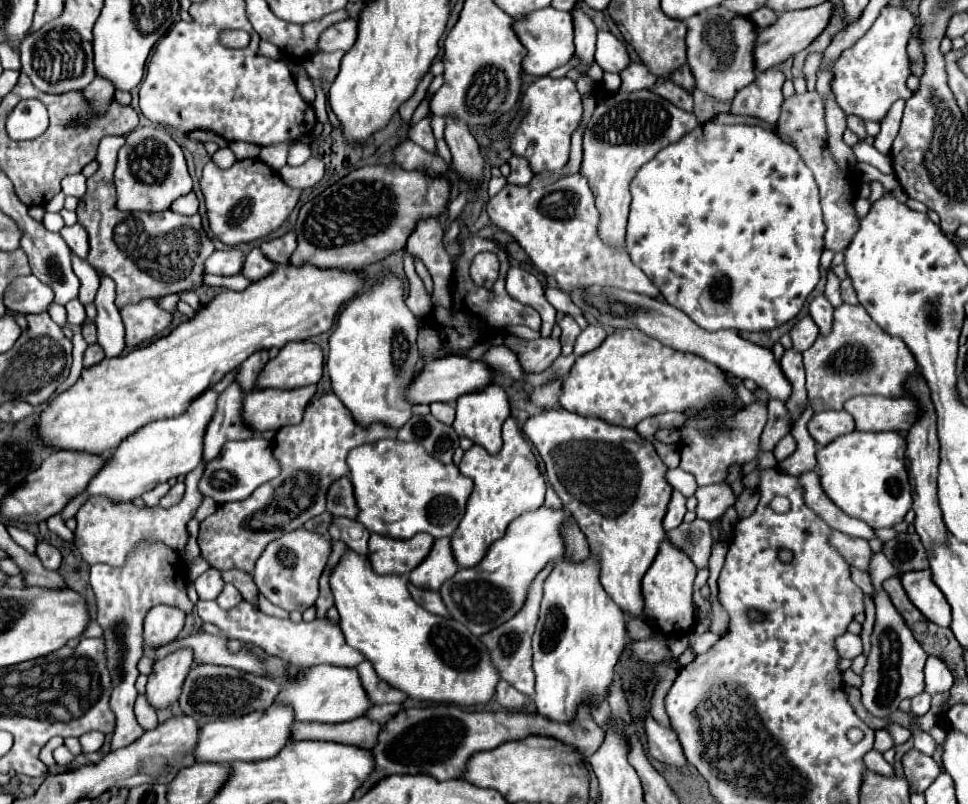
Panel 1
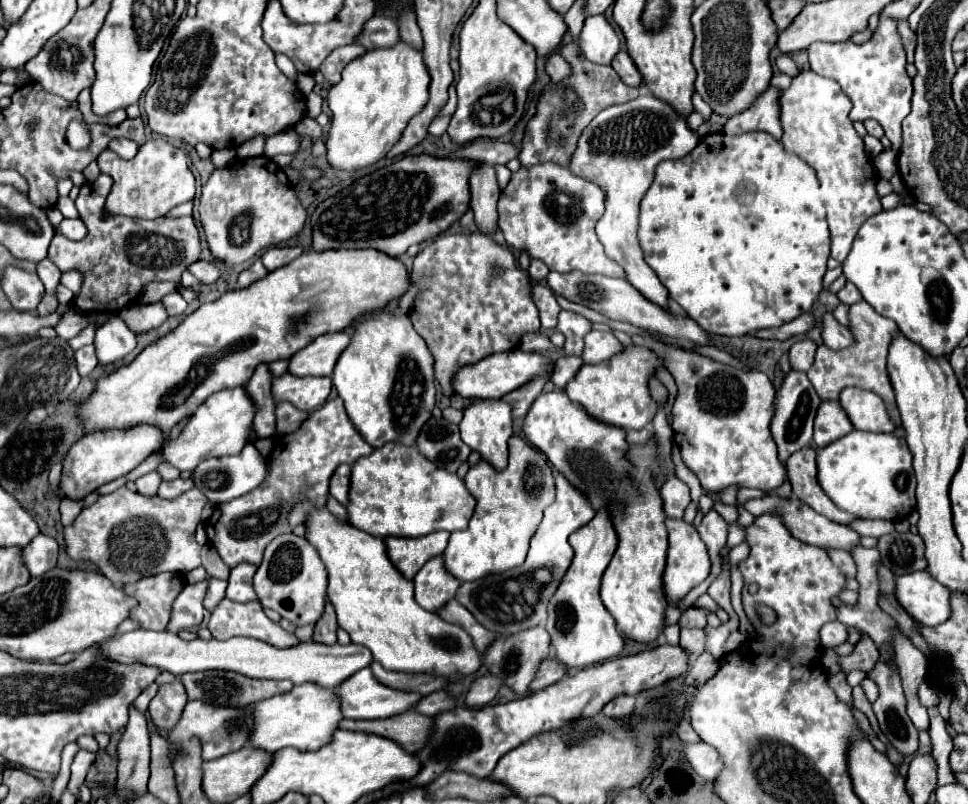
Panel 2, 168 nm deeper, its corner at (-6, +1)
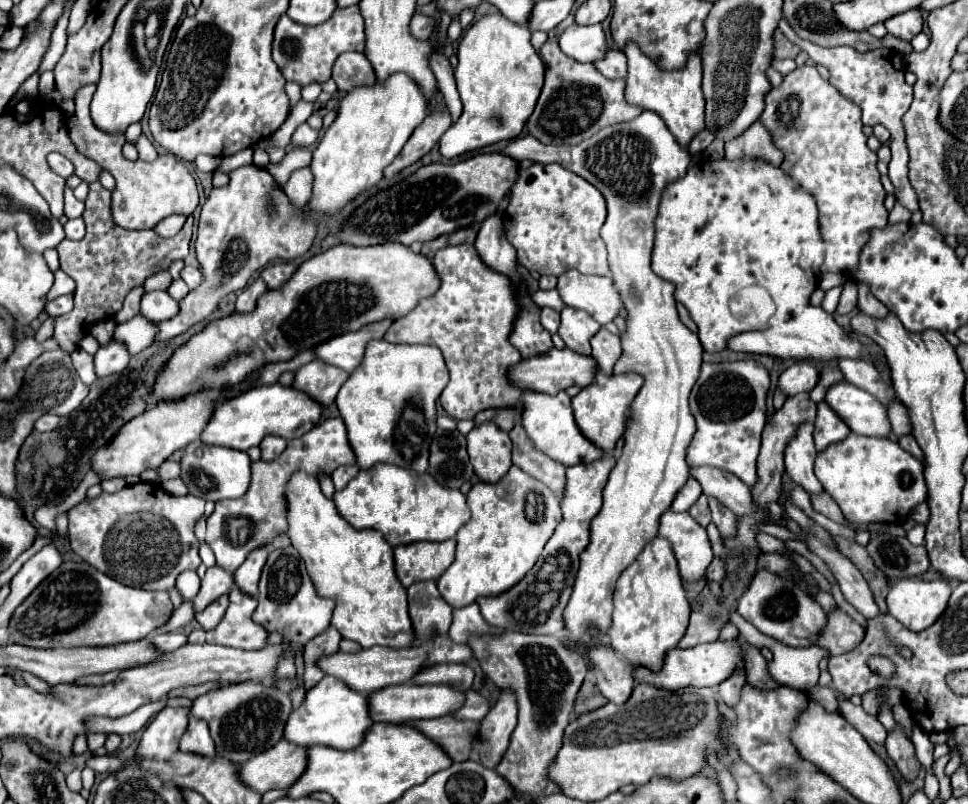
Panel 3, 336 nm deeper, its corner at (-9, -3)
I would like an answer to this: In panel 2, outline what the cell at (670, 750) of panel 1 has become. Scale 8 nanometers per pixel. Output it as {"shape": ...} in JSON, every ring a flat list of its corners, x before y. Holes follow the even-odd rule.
{"shape":[[694,743,694,745,686,745,684,747,684,753,686,753,686,759,690,761,692,769,708,779,708,781,716,781,720,771,724,769,724,763,718,755,718,751,714,747,710,747,708,743]]}

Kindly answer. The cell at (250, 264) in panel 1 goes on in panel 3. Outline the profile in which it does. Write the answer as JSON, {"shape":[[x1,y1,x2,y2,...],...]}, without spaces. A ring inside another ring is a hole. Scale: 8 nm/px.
{"shape":[[259,277,259,279,255,279,251,285,247,285,243,291,241,291,241,295,237,297,237,311,241,311,241,313,245,313,245,311,251,311,253,307,255,307,255,303,257,303,257,297,261,295,261,293,265,293,267,291,267,283]]}

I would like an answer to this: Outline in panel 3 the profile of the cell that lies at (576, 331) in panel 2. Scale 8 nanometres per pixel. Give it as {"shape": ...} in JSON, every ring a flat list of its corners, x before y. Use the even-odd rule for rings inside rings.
{"shape":[[565,307,561,311,561,325,559,325,559,337,565,341,565,345,571,351,577,351,579,355,591,355,589,339,601,329,601,325,587,315,585,311]]}

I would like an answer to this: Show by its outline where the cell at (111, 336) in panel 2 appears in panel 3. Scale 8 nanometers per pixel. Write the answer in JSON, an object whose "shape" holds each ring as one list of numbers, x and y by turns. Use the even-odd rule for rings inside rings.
{"shape":[[111,339,107,345,99,347,95,353,95,373,97,377,107,377,113,373,119,373,129,363,129,351,127,345,119,339]]}

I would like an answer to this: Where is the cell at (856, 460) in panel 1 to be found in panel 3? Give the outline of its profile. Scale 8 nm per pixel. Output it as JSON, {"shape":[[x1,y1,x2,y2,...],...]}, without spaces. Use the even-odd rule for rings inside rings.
{"shape":[[851,433,817,455,815,475,851,523,901,523,927,499,923,463,889,437,861,437]]}

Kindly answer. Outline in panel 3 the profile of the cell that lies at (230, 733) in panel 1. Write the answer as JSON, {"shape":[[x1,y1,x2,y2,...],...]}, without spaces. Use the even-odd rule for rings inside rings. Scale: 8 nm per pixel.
{"shape":[[323,677,317,685,307,689,303,703,291,711,285,729,283,739,287,739,293,745,299,747,333,747,333,749,351,749,363,741,363,731,371,725,369,709,367,709,367,697,357,691,347,691,337,679]]}

